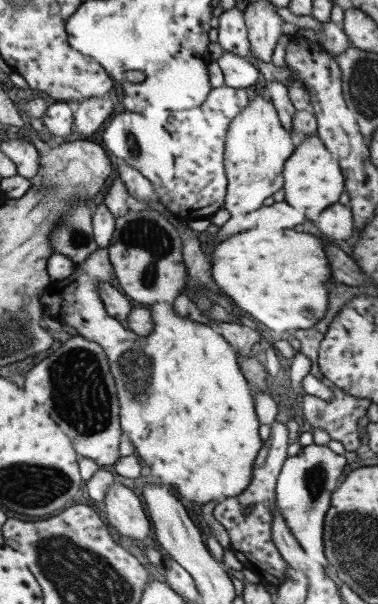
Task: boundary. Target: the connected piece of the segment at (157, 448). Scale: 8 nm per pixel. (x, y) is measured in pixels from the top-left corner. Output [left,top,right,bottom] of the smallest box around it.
[41,247,262,504]

